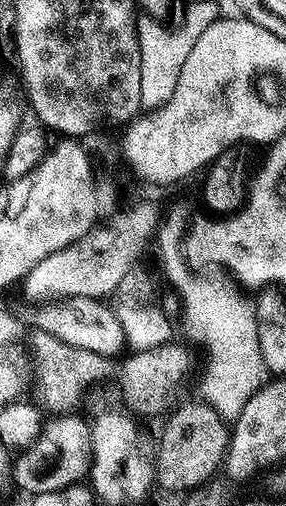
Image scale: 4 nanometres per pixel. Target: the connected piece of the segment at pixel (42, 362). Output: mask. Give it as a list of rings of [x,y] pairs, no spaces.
[[[48,333],[31,343],[31,355],[35,360],[35,379],[41,382],[40,402],[53,413],[69,413],[85,395],[85,390],[92,383],[99,383],[113,371],[114,360],[108,355],[91,353],[91,349],[79,349],[75,345],[67,345],[59,337]]]

